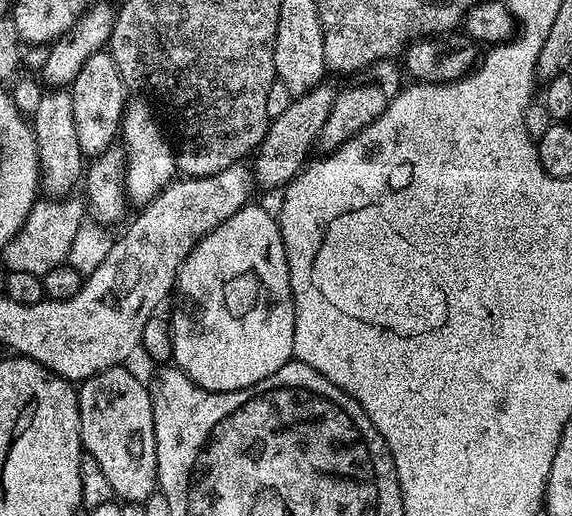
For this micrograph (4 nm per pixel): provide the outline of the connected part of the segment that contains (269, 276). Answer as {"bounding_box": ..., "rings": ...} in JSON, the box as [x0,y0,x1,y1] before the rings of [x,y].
{"bounding_box":[169,203,295,393],"rings":[[[248,203],[242,209],[238,209],[229,219],[225,219],[213,231],[202,237],[200,241],[189,251],[187,257],[181,263],[179,274],[175,280],[173,290],[173,302],[175,306],[169,314],[170,332],[172,341],[172,358],[174,364],[189,379],[193,379],[195,385],[202,389],[208,389],[211,393],[232,393],[245,387],[253,387],[253,383],[261,383],[273,371],[287,364],[293,357],[293,327],[295,326],[295,300],[291,294],[291,280],[289,279],[289,263],[285,255],[285,243],[281,239],[279,222],[276,214],[267,209],[262,209],[256,203]]]}

